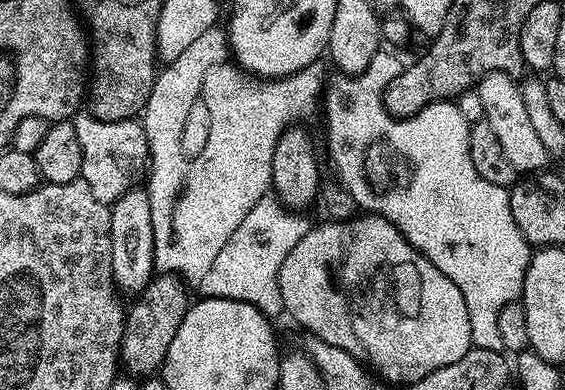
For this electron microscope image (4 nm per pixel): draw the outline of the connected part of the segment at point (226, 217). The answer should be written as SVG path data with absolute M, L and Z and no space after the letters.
M212 29L200 34L193 45L188 46L179 57L166 62L158 70L157 78L153 80L153 88L143 112L143 126L149 142L149 158L151 160L151 166L147 171L147 179L149 175L147 190L151 201L151 225L153 226L153 265L158 272L178 276L193 285L200 282L203 275L207 273L207 269L214 264L220 249L227 244L227 239L231 237L231 233L239 228L239 223L243 221L243 217L247 216L253 203L260 201L270 190L273 181L271 157L275 153L275 145L281 136L289 130L291 125L298 121L305 121L301 119L307 118L316 107L318 110L319 100L322 98L323 88L327 83L327 78L325 79L324 73L321 72L321 66L320 62L315 62L310 67L305 67L293 75L277 77L272 81L262 81L238 67L236 62L231 61L231 48L226 32Z

